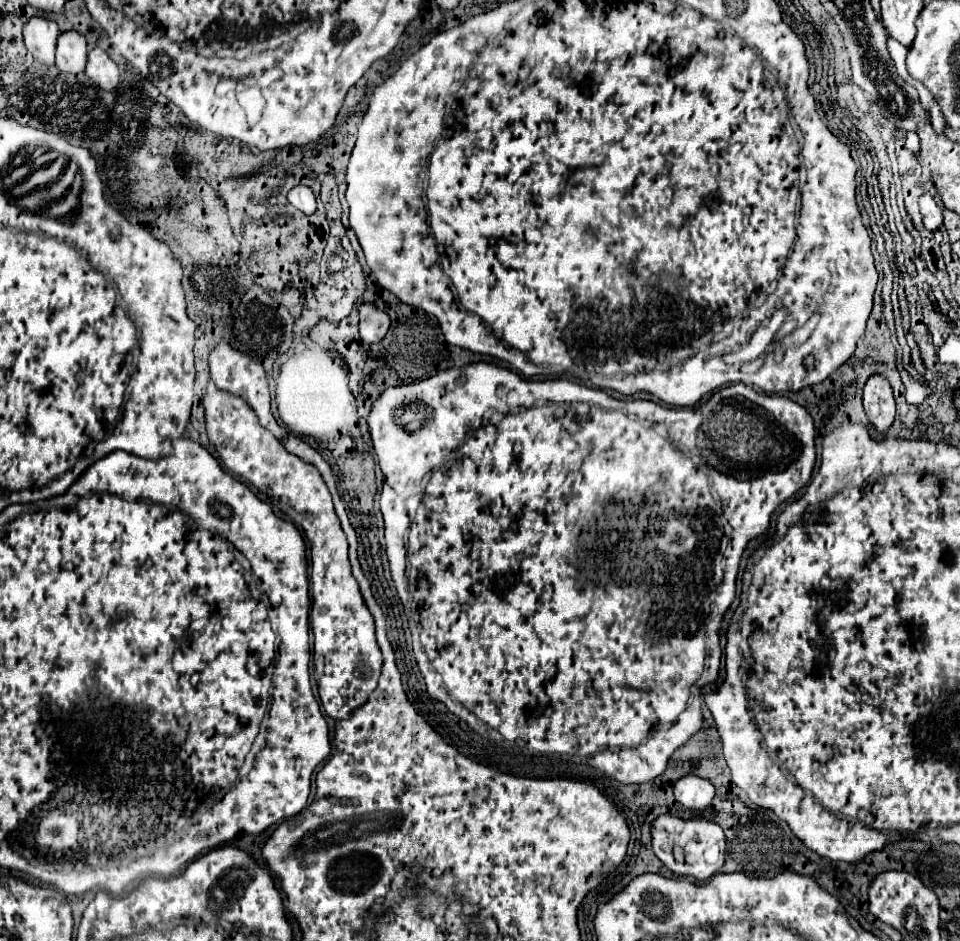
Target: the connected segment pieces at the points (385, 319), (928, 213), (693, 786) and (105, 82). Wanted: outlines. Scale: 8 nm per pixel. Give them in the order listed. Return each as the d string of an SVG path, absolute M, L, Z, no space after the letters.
M370 303L360 307L360 337L364 343L380 343L390 327L390 317Z
M924 193L920 197L920 213L922 213L922 223L924 223L926 229L934 231L942 225L942 211L936 207L930 193Z
M684 777L674 785L674 797L688 809L708 809L714 799L714 785L708 779L700 777Z
M94 47L88 53L88 63L86 63L86 75L98 83L104 91L114 93L118 89L118 81L120 81L120 73L116 63L106 55L106 51L102 51L100 47Z

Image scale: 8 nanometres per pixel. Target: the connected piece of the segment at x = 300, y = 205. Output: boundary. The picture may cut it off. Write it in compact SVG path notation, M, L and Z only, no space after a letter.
M298 185L298 187L290 189L288 201L290 201L290 205L294 205L296 209L300 209L304 215L312 215L312 213L316 211L316 197L314 197L314 193L312 193L310 187Z

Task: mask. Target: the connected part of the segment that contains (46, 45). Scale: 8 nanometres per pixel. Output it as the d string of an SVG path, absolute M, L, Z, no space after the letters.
M32 17L24 25L24 41L26 41L28 53L36 61L40 61L48 67L54 65L54 51L56 51L58 37L60 37L60 29L54 21Z

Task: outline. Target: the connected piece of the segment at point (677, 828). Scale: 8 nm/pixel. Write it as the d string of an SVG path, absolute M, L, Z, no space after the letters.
M662 815L652 823L652 849L656 857L678 877L708 881L724 865L726 837L718 823L706 819L680 819Z

